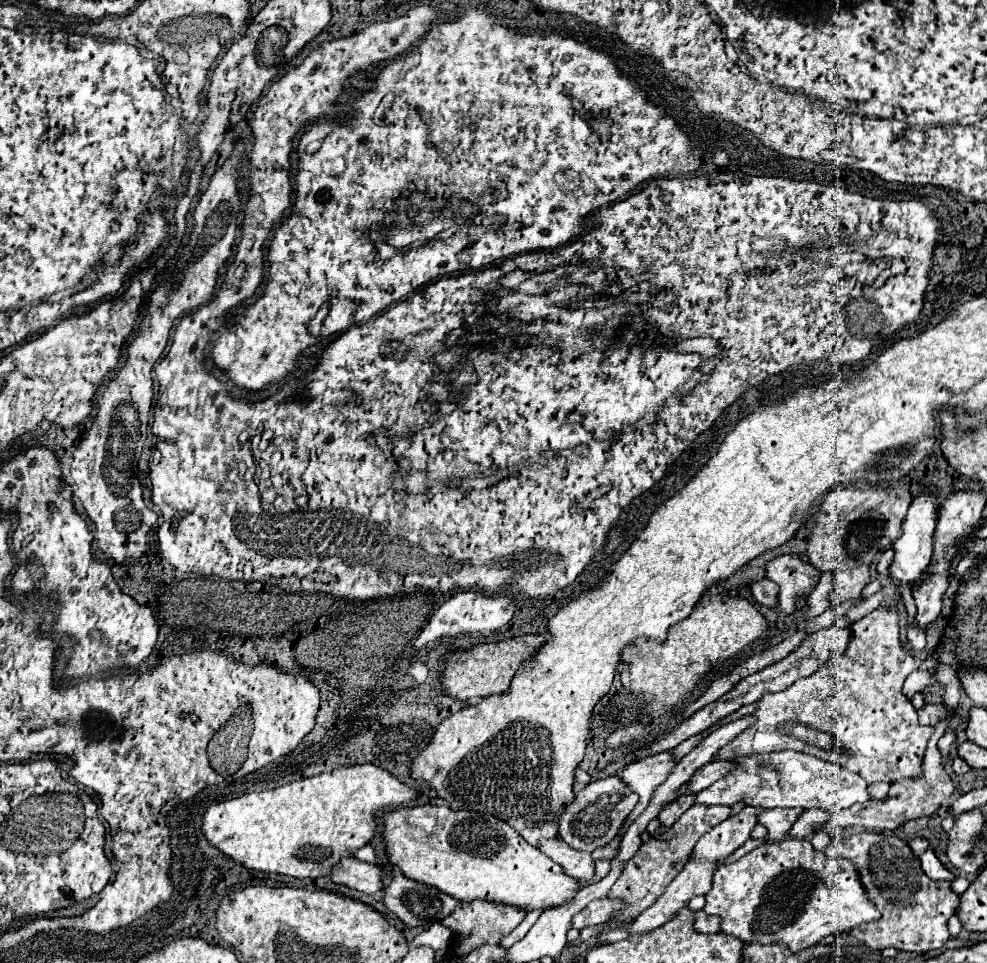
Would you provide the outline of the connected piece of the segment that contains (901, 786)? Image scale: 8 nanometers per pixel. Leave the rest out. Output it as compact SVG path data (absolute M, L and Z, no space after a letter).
M940 721L936 723L936 731L932 735L932 739L928 741L928 749L924 755L924 777L916 779L916 781L898 781L890 787L888 795L884 799L868 799L866 803L856 803L840 813L834 813L824 825L814 827L814 831L824 831L828 835L834 835L836 831L848 829L848 827L860 827L866 829L868 833L880 833L884 829L896 829L900 823L910 821L910 819L918 819L918 817L930 817L934 815L942 805L948 805L948 801L954 795L954 783L950 779L950 775L946 773L942 761L940 761L940 751L936 747L936 741L944 735L946 731L946 723L948 721Z

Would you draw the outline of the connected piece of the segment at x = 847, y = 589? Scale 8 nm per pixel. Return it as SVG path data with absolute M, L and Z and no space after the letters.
M856 567L852 571L836 571L834 573L834 591L842 591L842 601L858 599L862 589L868 583L868 567Z

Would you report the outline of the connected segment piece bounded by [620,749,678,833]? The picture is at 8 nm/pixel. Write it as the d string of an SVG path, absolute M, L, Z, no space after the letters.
M668 749L664 753L656 753L652 757L638 759L634 763L626 765L620 771L622 779L630 785L630 789L640 795L640 801L638 801L634 810L622 825L624 833L633 821L648 807L648 801L652 799L652 793L668 779L668 773L672 773L672 769L676 765L678 765L678 761L674 761L672 749Z

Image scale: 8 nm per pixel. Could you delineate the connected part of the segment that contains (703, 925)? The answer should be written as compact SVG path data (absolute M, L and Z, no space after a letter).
M696 911L696 931L700 933L722 933L720 929L720 917L708 915L704 911Z

